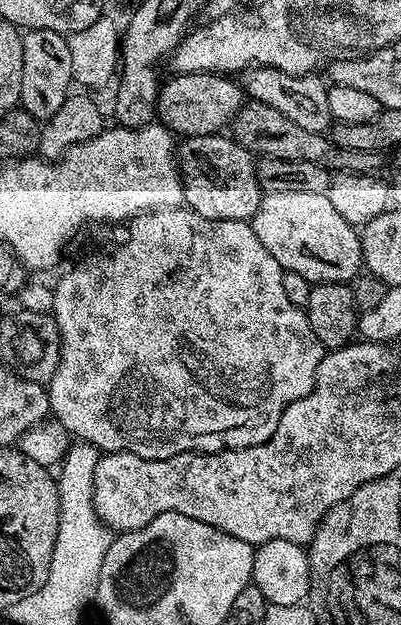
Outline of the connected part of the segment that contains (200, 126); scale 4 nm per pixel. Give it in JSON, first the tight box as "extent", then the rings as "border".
{"extent":[158,73,245,138],"border":[[[177,73],[159,86],[158,120],[180,138],[222,134],[245,104],[244,86],[221,73]]]}

